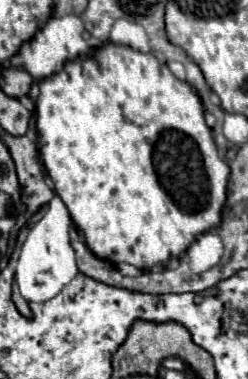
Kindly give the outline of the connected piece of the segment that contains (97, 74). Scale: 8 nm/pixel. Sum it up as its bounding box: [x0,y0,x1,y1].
[34,43,230,269]

